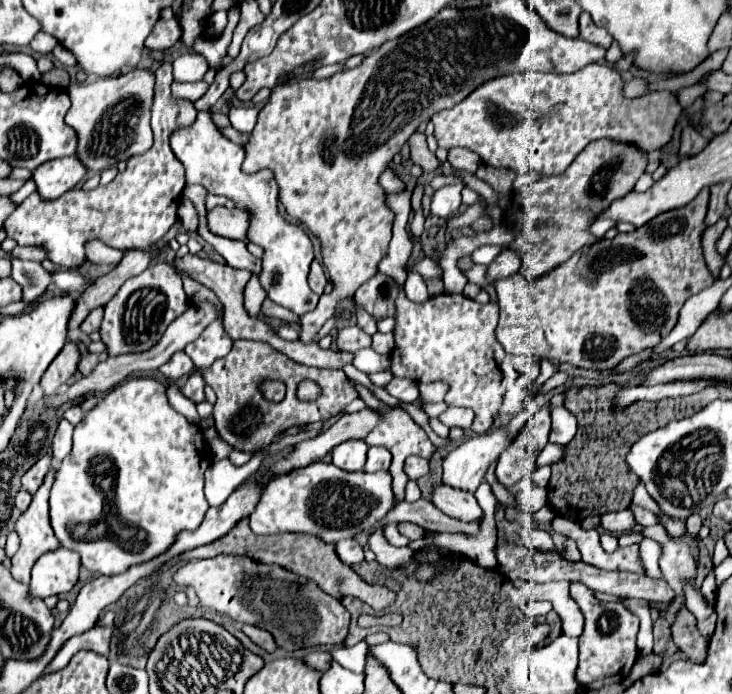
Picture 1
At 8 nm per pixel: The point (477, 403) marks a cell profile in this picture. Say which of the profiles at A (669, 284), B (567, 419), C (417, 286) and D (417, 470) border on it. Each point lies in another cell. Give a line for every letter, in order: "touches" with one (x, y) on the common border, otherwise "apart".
A: touches (495, 328)
B: apart
C: touches (413, 300)
D: apart

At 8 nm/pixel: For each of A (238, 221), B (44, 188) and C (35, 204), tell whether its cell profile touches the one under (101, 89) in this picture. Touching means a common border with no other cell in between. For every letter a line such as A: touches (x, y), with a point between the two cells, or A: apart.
A: apart
B: touches (81, 161)
C: touches (150, 121)

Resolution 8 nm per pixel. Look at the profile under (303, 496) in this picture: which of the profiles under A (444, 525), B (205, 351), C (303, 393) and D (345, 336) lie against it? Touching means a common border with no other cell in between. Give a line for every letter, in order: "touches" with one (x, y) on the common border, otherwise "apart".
A: touches (383, 516)
B: apart
C: apart
D: apart

